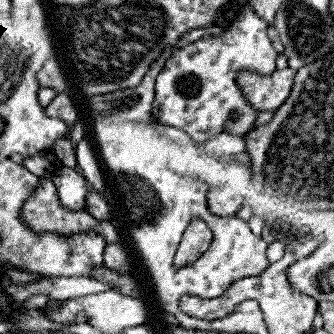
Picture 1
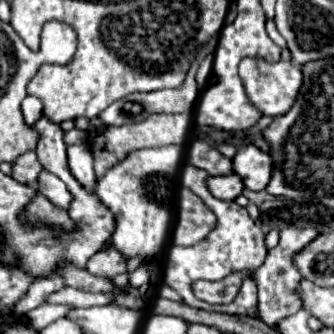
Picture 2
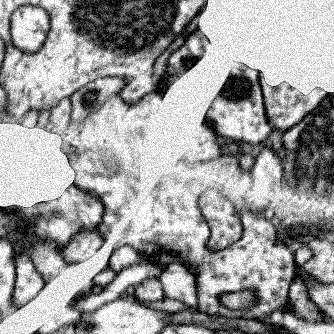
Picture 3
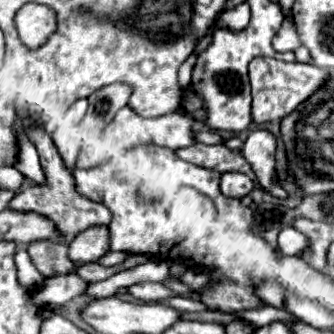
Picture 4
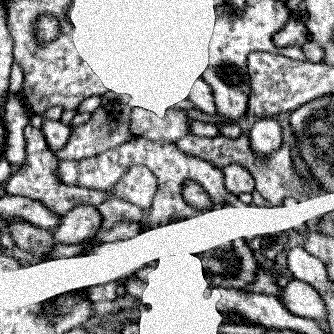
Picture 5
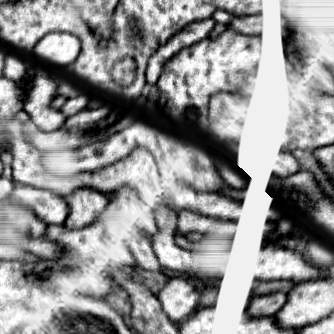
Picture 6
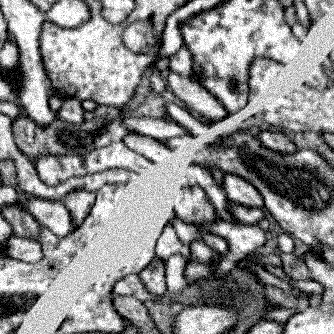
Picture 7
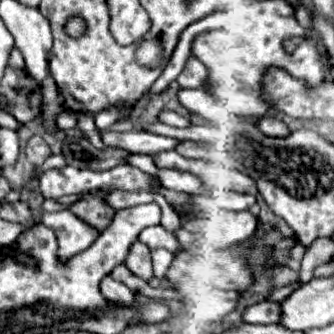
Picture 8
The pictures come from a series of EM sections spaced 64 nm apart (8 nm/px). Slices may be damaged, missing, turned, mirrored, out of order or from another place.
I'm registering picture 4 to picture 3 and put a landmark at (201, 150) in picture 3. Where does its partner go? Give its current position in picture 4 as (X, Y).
(185, 138)

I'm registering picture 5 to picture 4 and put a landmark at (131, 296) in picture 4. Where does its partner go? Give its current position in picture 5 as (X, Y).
(129, 297)

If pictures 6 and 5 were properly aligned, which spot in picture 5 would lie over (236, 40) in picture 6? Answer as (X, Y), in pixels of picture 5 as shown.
(265, 4)

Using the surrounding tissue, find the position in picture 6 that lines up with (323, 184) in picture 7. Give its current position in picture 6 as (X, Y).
(321, 196)

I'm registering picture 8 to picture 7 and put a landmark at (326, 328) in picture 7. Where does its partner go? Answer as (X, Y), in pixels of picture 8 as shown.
(314, 309)

